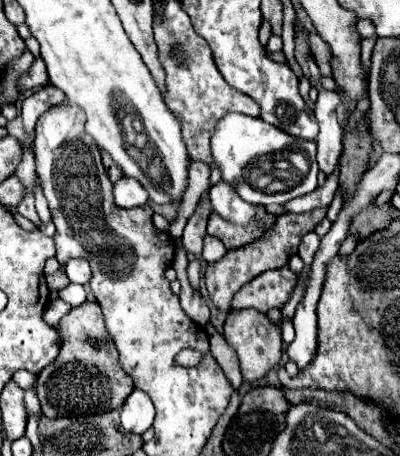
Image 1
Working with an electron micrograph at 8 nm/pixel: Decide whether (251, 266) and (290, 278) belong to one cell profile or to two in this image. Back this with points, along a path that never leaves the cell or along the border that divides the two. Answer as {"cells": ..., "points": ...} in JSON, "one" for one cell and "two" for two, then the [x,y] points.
{"cells":"two","points":[[232,309],[231,302],[234,300],[235,294],[241,288],[244,288],[245,284],[248,284],[253,278],[267,270],[276,270],[289,265]]}

